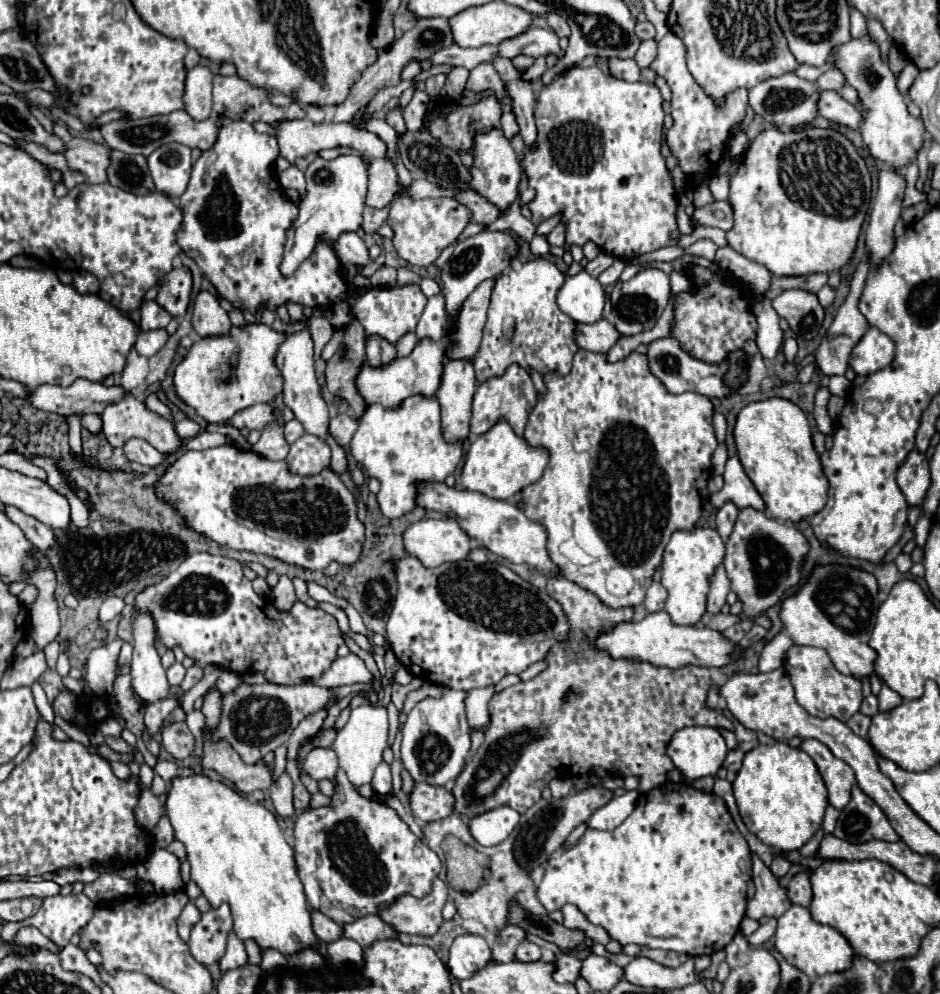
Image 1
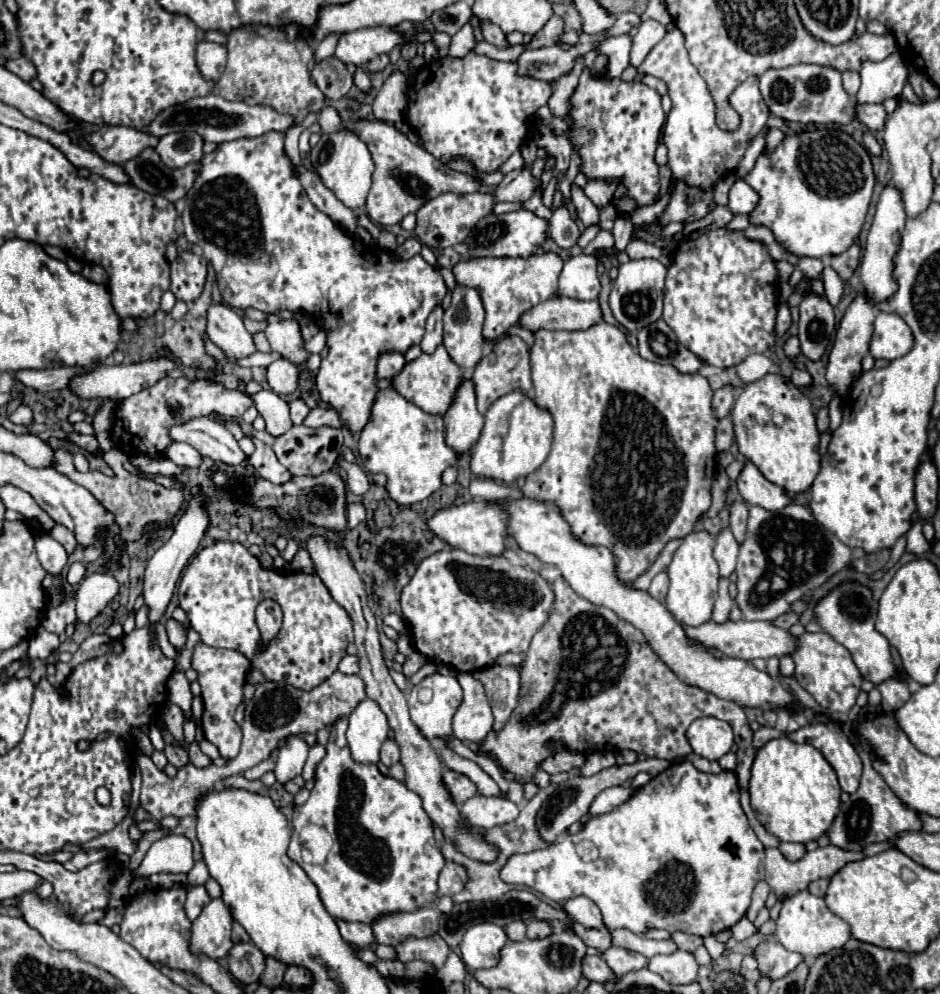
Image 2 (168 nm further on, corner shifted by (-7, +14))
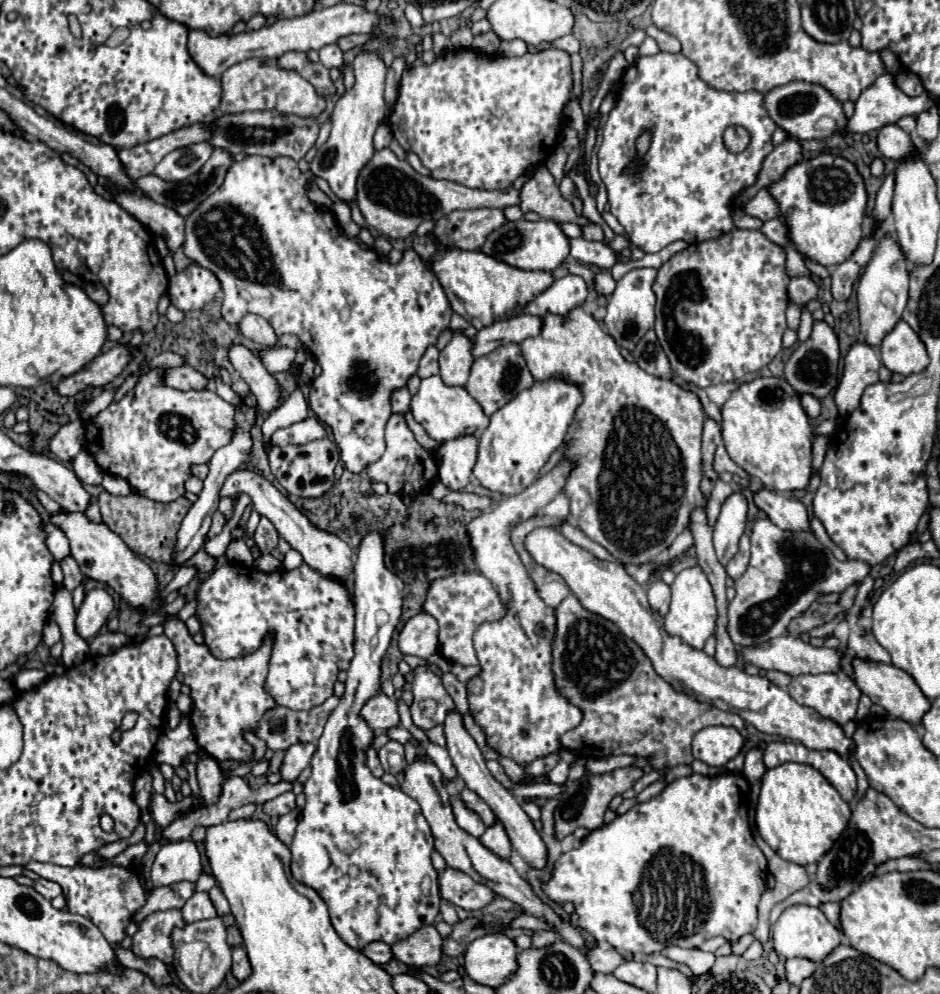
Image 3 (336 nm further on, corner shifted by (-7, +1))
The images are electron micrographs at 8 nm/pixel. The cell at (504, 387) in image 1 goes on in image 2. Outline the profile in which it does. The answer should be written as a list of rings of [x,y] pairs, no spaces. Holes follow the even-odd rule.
[[[508,336],[508,338],[500,340],[492,348],[492,352],[476,364],[476,368],[472,372],[472,382],[474,382],[480,414],[484,414],[496,398],[504,396],[512,390],[522,390],[524,394],[530,394],[532,392],[532,378],[530,378],[530,348],[528,348],[528,344],[520,336]]]

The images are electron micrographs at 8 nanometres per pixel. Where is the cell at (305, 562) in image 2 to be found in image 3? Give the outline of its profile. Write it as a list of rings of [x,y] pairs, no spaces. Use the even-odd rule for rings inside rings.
[[[290,549],[288,553],[286,553],[286,557],[284,557],[284,569],[286,571],[292,571],[292,569],[298,569],[300,565],[302,565],[304,561],[302,561],[302,555],[298,553],[298,551],[294,551],[294,549]]]

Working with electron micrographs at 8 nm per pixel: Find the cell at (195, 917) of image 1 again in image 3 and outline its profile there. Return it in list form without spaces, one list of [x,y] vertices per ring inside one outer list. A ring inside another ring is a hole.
[[[194,893],[186,905],[182,907],[182,915],[186,923],[194,923],[200,919],[210,919],[216,915],[216,909],[208,897],[208,893]]]

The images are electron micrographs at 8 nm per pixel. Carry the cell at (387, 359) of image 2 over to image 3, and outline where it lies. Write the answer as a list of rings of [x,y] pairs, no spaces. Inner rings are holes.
[[[400,387],[400,389],[394,389],[392,391],[392,411],[394,413],[406,413],[410,409],[410,391],[408,387]]]

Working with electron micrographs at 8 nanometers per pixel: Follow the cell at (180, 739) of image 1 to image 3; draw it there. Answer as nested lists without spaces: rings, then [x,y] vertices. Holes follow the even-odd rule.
[[[202,757],[198,761],[198,785],[204,799],[208,799],[208,805],[218,801],[222,791],[222,781],[220,781],[220,767],[214,759]]]

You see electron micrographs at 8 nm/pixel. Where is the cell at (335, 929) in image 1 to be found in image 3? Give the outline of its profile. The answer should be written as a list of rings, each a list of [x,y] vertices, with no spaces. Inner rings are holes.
[[[376,941],[376,943],[368,943],[368,945],[362,947],[360,951],[362,951],[370,961],[374,961],[374,963],[378,963],[378,965],[388,963],[388,961],[392,959],[390,947],[388,947],[386,943],[380,943],[380,941]]]

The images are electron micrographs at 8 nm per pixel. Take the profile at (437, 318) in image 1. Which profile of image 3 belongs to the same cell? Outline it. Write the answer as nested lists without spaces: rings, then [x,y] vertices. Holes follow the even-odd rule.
[[[430,345],[420,359],[418,375],[424,379],[424,377],[436,375],[436,373],[438,373],[438,349],[436,349],[436,345]]]

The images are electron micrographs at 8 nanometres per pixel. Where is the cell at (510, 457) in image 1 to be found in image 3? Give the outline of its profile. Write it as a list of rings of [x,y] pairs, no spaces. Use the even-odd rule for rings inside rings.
[[[552,379],[546,383],[534,383],[530,389],[522,391],[498,409],[490,417],[490,425],[482,431],[478,441],[474,477],[480,485],[502,495],[518,495],[530,487],[548,457],[562,445],[580,399],[582,395],[576,385],[562,379]]]

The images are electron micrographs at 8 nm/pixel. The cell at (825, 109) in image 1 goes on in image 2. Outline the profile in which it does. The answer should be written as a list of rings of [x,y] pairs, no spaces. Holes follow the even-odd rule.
[[[862,104],[856,106],[856,118],[866,124],[872,132],[880,132],[886,122],[886,110],[882,104]]]

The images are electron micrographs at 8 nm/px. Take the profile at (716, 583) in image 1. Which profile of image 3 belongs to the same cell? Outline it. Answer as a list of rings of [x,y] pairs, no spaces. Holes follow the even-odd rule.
[[[732,493],[726,499],[720,517],[716,521],[714,535],[712,535],[714,551],[724,567],[738,551],[738,539],[744,533],[744,525],[746,525],[746,511],[748,511],[746,499],[740,493]]]

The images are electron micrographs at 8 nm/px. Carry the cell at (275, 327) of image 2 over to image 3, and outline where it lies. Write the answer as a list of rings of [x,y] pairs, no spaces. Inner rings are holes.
[[[246,315],[242,321],[240,321],[240,331],[244,337],[260,343],[260,345],[266,345],[266,347],[276,347],[276,341],[278,341],[278,335],[274,333],[272,325],[266,321],[266,319],[260,319],[258,315]]]

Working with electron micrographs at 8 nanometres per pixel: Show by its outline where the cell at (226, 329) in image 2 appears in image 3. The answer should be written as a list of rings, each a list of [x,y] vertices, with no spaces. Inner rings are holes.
[[[232,343],[228,349],[228,361],[232,363],[234,371],[248,383],[258,401],[258,407],[266,413],[274,411],[280,397],[280,387],[274,377],[264,369],[260,359],[246,345]]]

